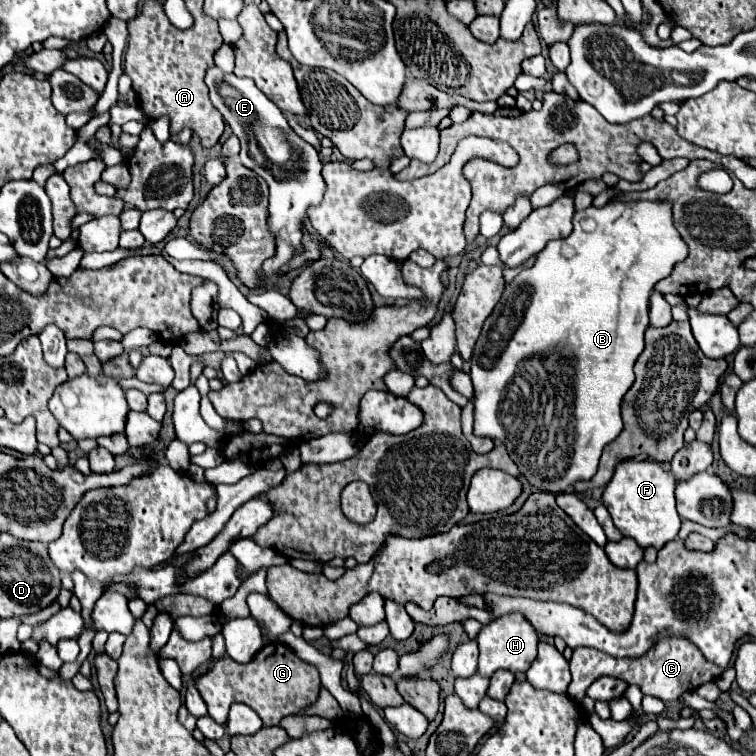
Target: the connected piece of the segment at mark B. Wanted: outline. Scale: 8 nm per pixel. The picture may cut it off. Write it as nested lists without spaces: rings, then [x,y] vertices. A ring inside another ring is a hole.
[[[632,200],[632,202],[608,202],[602,208],[590,206],[586,210],[580,210],[574,214],[574,230],[564,240],[552,240],[538,256],[532,268],[522,270],[510,284],[506,284],[504,294],[500,302],[496,304],[494,312],[486,320],[482,334],[476,342],[474,356],[472,356],[472,384],[474,384],[474,434],[476,436],[488,436],[492,440],[504,442],[508,448],[510,458],[520,468],[520,474],[526,476],[526,480],[546,492],[568,492],[574,482],[578,480],[590,480],[596,474],[600,454],[606,444],[610,444],[620,432],[622,432],[622,418],[620,418],[620,402],[624,394],[630,390],[634,382],[634,362],[644,350],[644,332],[650,326],[648,324],[648,298],[656,282],[666,278],[672,268],[688,258],[688,246],[680,238],[680,232],[676,230],[672,222],[672,204],[668,200],[662,202],[650,202],[650,200]],[[582,220],[594,220],[594,230],[586,232],[582,228]]]

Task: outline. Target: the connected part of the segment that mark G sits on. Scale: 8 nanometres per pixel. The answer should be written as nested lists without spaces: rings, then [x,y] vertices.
[[[270,642],[248,664],[238,664],[230,656],[220,658],[210,672],[196,680],[196,688],[208,706],[208,714],[218,724],[226,724],[230,706],[242,702],[262,718],[264,726],[276,726],[284,716],[296,714],[318,700],[320,676],[316,666],[300,660],[292,648],[280,642]]]

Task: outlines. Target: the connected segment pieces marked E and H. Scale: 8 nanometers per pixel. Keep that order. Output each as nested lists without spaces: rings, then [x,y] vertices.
[[[218,66],[206,72],[206,86],[210,88],[210,100],[214,108],[222,114],[232,132],[240,138],[240,162],[260,174],[270,186],[270,218],[268,226],[276,234],[276,256],[264,262],[262,278],[268,284],[280,280],[278,270],[284,268],[296,250],[302,248],[302,224],[306,222],[306,210],[318,204],[324,196],[324,178],[320,174],[322,162],[314,146],[304,142],[286,122],[280,108],[276,108],[252,80],[240,78],[236,74],[226,74]]]
[[[504,614],[500,618],[492,618],[490,624],[482,626],[482,630],[476,636],[476,642],[480,648],[478,672],[482,676],[492,676],[500,668],[516,674],[516,672],[526,672],[530,662],[536,658],[538,634],[536,628],[522,614]]]

